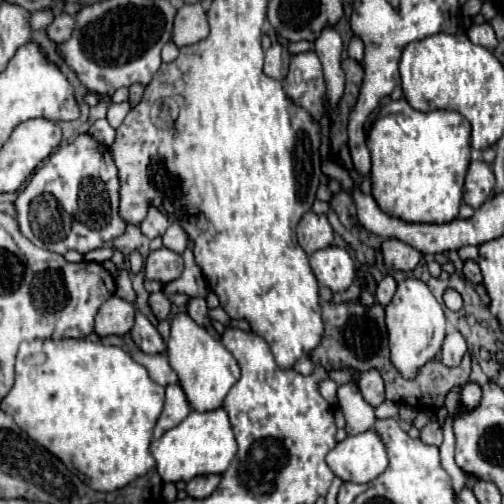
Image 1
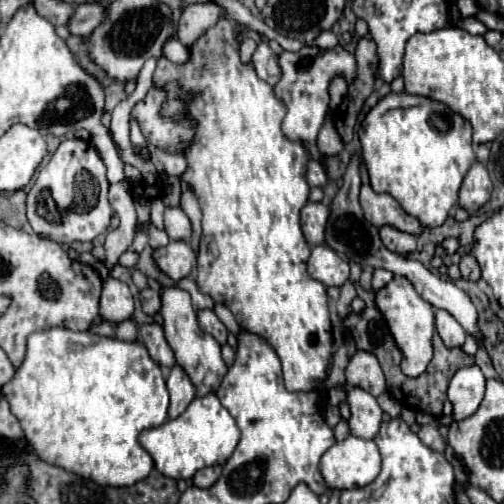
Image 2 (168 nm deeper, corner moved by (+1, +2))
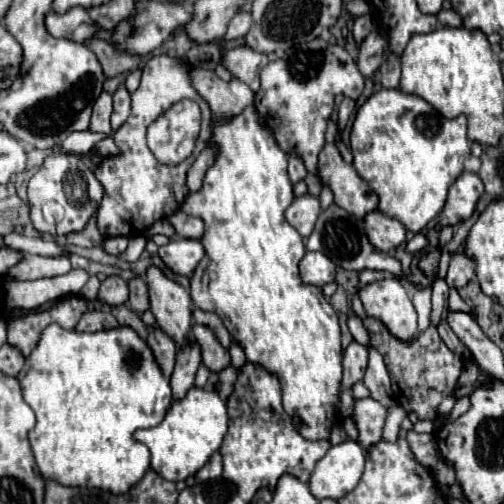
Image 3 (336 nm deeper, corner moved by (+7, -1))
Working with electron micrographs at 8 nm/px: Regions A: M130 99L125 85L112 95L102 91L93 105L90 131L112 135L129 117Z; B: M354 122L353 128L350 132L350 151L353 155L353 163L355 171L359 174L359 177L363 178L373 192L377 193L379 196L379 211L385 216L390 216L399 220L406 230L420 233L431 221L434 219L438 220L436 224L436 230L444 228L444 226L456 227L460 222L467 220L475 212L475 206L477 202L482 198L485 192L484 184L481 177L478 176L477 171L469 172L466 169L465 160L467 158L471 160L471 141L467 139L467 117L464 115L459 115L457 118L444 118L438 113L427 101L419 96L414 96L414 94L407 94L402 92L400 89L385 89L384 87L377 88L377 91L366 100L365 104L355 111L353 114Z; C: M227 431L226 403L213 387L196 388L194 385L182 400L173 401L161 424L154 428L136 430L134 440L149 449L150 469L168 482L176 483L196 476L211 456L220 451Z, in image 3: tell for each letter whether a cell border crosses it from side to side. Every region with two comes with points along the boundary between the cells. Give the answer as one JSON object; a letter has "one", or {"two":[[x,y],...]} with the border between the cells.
{"A":{"two":[[112,95],[112,109],[109,114],[109,125],[112,132]]},"B":{"two":[[465,168],[449,186],[438,220]]},"C":"one"}

